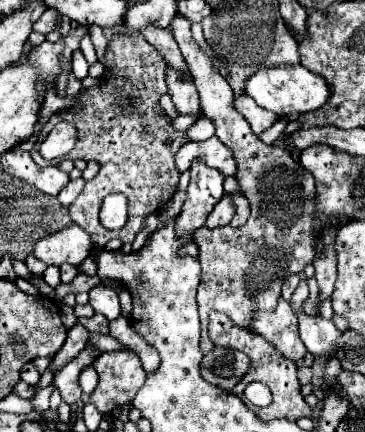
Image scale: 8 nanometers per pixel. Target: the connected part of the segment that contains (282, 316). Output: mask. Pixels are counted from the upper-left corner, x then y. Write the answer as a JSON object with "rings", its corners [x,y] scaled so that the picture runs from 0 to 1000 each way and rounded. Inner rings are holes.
{"rings":[[[773,690],[762,694],[751,722],[701,722],[701,731],[690,731],[690,764],[701,773],[723,778],[745,801],[756,801],[784,829],[805,833],[816,847],[855,847],[860,824],[833,806],[811,750],[811,727]]]}

